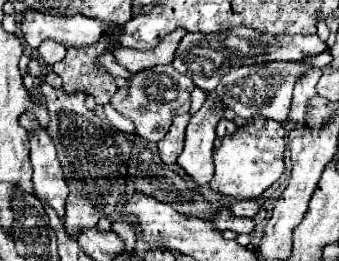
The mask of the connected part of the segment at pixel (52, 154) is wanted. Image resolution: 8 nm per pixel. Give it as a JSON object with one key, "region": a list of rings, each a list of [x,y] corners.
{"region":[[[24,113],[20,125],[30,133],[30,161],[32,161],[32,183],[34,195],[48,203],[60,217],[64,215],[64,205],[68,197],[68,185],[56,157],[56,147],[50,141],[46,129],[36,121],[34,113]]]}

